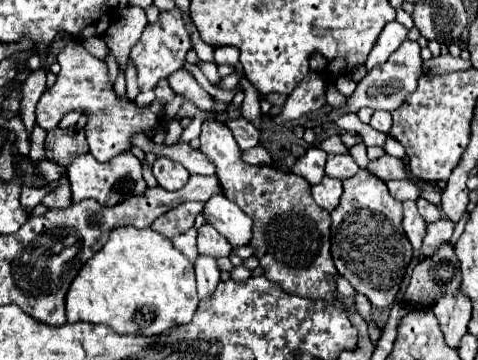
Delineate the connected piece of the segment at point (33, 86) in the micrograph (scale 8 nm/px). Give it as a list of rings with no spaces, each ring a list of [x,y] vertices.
[[[37,69],[33,73],[29,73],[29,77],[23,81],[23,99],[21,99],[21,117],[23,123],[27,125],[27,131],[31,135],[31,127],[35,125],[35,105],[41,97],[41,93],[45,91],[45,77],[47,77],[47,69]]]

